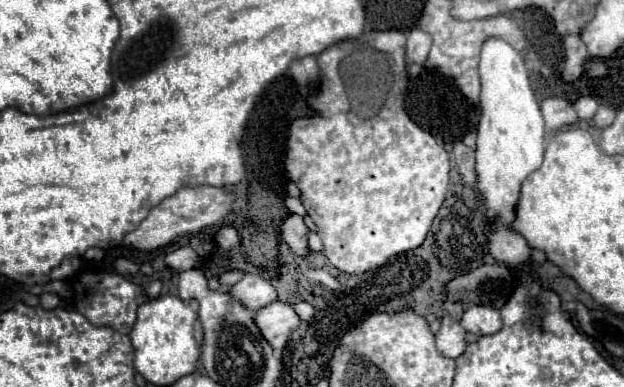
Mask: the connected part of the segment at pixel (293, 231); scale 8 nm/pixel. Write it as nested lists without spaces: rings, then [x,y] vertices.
[[[288,215],[282,221],[282,239],[288,243],[288,247],[300,255],[300,257],[308,257],[310,255],[310,247],[308,247],[308,227],[304,223],[302,217],[298,215]]]

